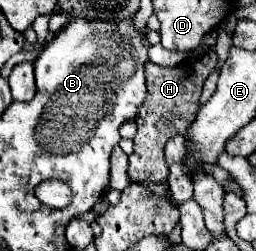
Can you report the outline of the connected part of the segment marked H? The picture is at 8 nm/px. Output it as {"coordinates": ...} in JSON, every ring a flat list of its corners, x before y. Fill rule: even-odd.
{"coordinates":[[206,52,204,60,190,60,190,64,180,64,174,68,164,68,158,64,146,64,146,86,148,96,140,114,136,118,138,132,134,136,134,154,128,156,128,176,132,182,152,182,168,186,168,164,164,160,164,146,176,134,186,134,198,114,198,98,202,92,202,84,212,70,218,66,216,52]]}

